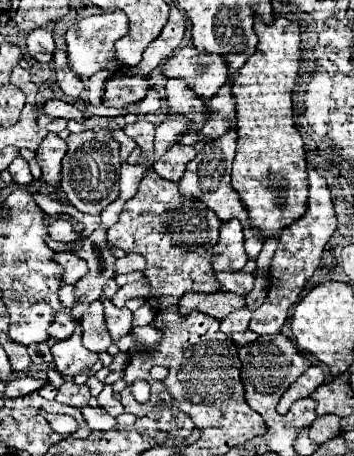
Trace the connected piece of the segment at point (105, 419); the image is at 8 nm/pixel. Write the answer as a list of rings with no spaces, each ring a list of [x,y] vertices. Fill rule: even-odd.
[[[84,407],[82,415],[88,421],[88,425],[90,425],[92,431],[108,431],[108,429],[116,427],[116,419],[106,409],[102,409],[102,407],[98,407],[98,409]]]

